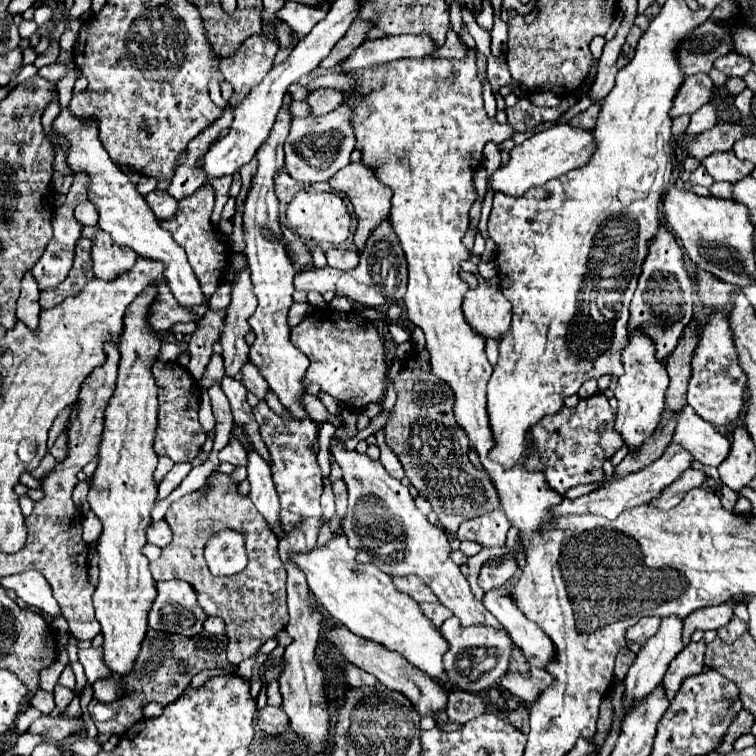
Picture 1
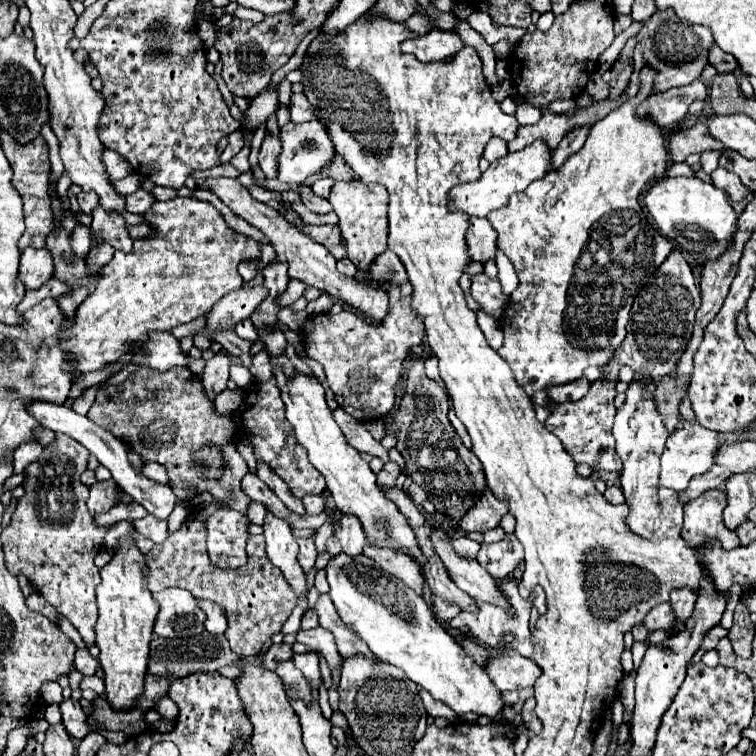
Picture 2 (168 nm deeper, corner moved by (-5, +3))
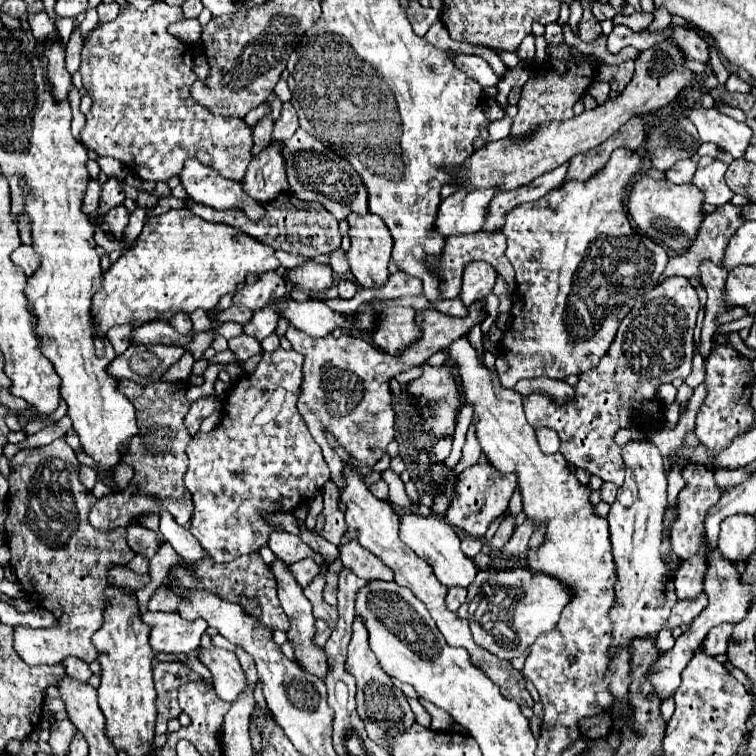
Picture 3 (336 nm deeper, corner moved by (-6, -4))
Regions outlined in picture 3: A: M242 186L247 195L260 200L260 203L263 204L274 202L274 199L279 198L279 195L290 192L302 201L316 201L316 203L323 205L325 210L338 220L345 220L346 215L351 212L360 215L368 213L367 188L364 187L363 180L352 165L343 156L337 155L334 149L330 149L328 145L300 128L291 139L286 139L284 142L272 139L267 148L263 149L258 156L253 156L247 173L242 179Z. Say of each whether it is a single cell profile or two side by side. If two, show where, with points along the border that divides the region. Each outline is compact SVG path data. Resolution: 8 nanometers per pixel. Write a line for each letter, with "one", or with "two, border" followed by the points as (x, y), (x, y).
A: two, border (284, 142), (282, 155), (285, 160), (289, 191)

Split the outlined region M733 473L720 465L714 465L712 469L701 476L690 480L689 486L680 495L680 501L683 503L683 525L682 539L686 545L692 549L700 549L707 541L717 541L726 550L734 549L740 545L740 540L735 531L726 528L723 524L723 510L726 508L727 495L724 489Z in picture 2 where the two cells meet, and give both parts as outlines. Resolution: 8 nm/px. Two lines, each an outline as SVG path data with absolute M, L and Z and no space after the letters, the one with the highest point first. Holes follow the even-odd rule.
M714 465L710 471L690 480L688 488L682 493L679 493L680 501L686 504L686 502L698 498L698 496L704 494L706 491L723 489L726 481L728 481L732 475L733 473L728 468Z
M712 489L683 504L682 539L692 549L700 549L707 541L717 541L726 550L734 549L740 545L735 531L726 528L723 524L723 510L726 508L727 495L725 489Z

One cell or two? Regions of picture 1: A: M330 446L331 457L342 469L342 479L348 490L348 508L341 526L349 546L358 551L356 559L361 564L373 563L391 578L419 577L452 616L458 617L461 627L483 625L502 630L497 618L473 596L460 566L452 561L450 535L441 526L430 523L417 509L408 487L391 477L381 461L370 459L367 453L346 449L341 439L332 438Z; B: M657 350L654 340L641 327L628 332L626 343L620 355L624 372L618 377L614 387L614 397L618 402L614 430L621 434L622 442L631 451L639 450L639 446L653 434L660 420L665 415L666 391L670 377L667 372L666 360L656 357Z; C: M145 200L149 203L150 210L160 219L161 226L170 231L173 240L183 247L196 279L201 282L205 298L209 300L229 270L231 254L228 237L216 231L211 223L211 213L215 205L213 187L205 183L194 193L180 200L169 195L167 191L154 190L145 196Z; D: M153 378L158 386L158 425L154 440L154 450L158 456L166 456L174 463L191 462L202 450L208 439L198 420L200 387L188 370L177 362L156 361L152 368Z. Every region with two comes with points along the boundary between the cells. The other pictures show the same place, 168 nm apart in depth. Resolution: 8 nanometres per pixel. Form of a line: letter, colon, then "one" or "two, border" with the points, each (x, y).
A: one
B: one
C: two, border (179, 200), (176, 214), (172, 218), (160, 222)
D: one

